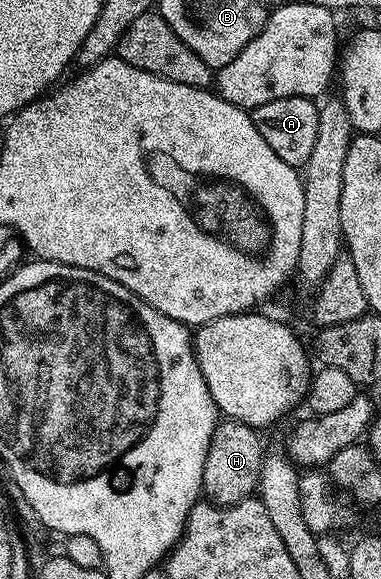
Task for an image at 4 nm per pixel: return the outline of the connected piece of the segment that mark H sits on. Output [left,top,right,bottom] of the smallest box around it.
[202,419,265,505]

